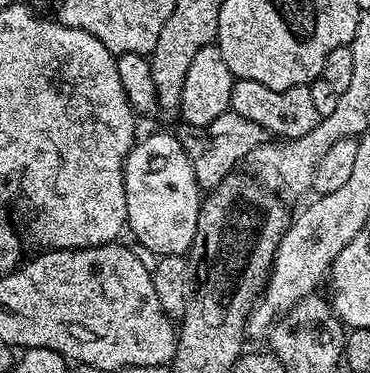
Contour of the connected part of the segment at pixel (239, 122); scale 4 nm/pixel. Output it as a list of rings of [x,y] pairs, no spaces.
[[[231,110],[219,115],[218,118],[210,122],[206,127],[191,127],[185,123],[179,123],[178,128],[174,130],[183,148],[186,150],[187,156],[191,160],[191,165],[194,166],[196,181],[200,184],[201,189],[212,191],[221,182],[222,178],[228,176],[239,164],[240,160],[246,160],[253,150],[258,145],[271,143],[272,135],[266,131],[264,127],[259,126],[256,122],[251,122],[250,119],[238,115],[237,112]]]

